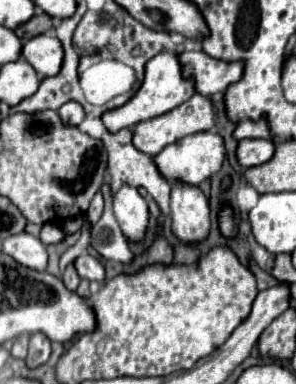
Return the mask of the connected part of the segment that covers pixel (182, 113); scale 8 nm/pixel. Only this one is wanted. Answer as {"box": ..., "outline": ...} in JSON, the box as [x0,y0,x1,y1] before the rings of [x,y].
{"box":[134,93,214,157],"outline":[[[196,93],[194,97],[190,97],[188,101],[184,101],[176,109],[160,115],[160,117],[154,117],[154,119],[138,123],[134,127],[134,147],[154,157],[166,145],[170,145],[170,143],[174,143],[174,141],[178,141],[178,139],[182,139],[186,135],[198,133],[198,131],[210,131],[212,127],[214,127],[214,105],[212,105],[210,97],[204,97],[204,95]]]}

